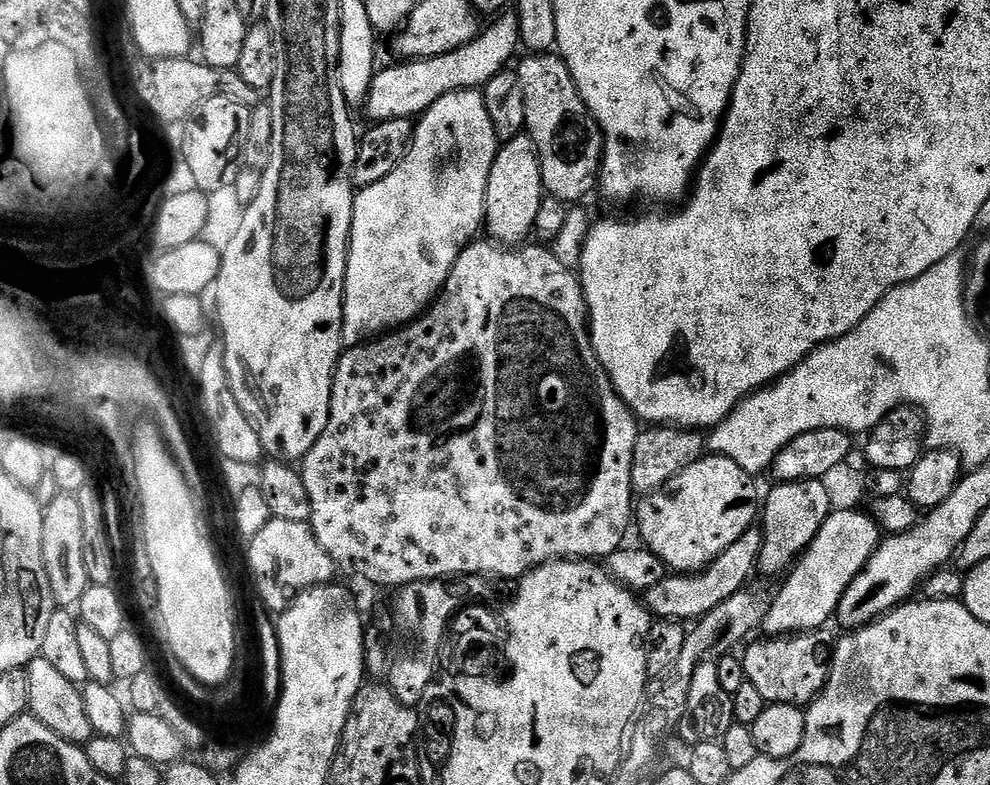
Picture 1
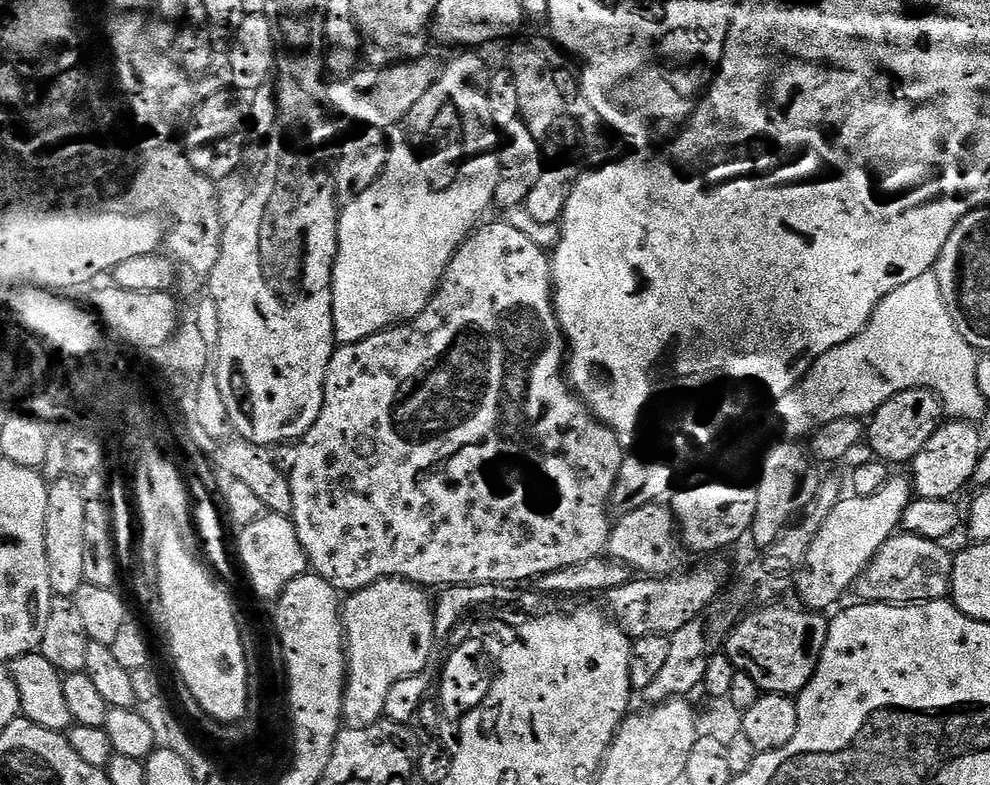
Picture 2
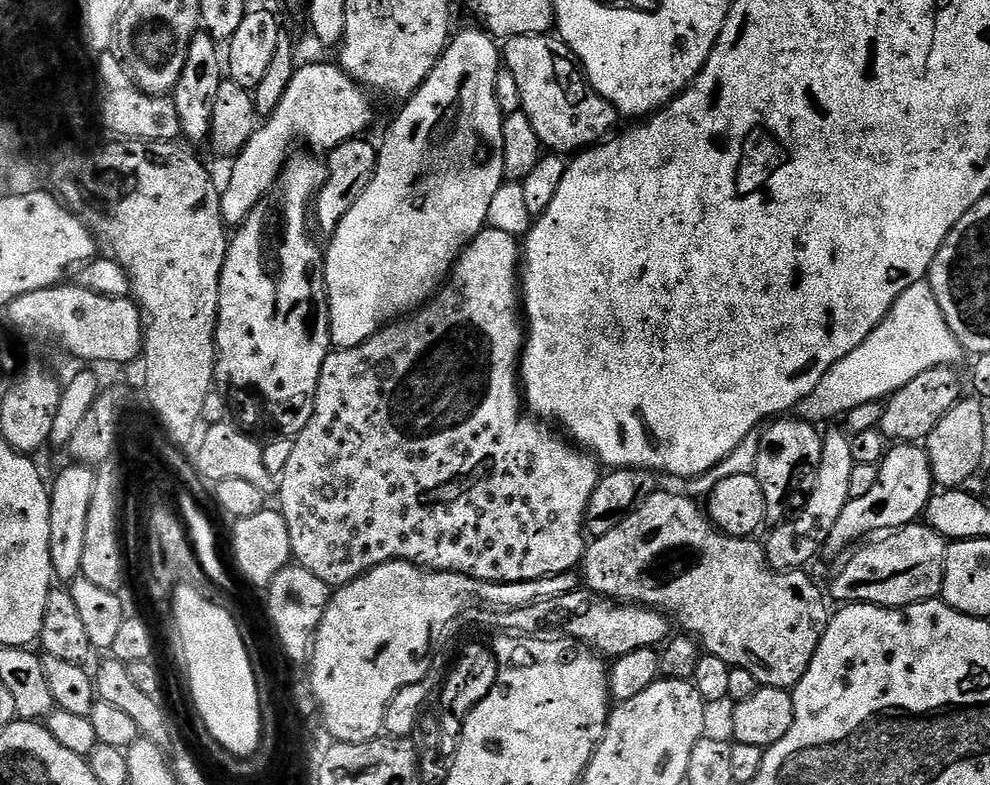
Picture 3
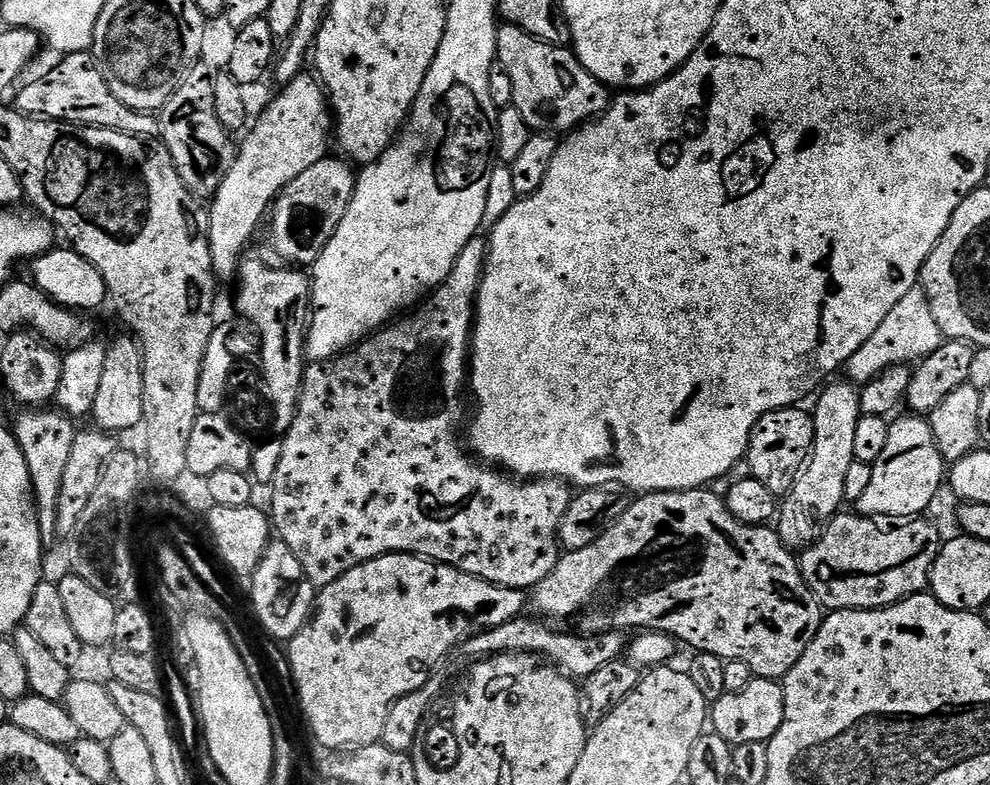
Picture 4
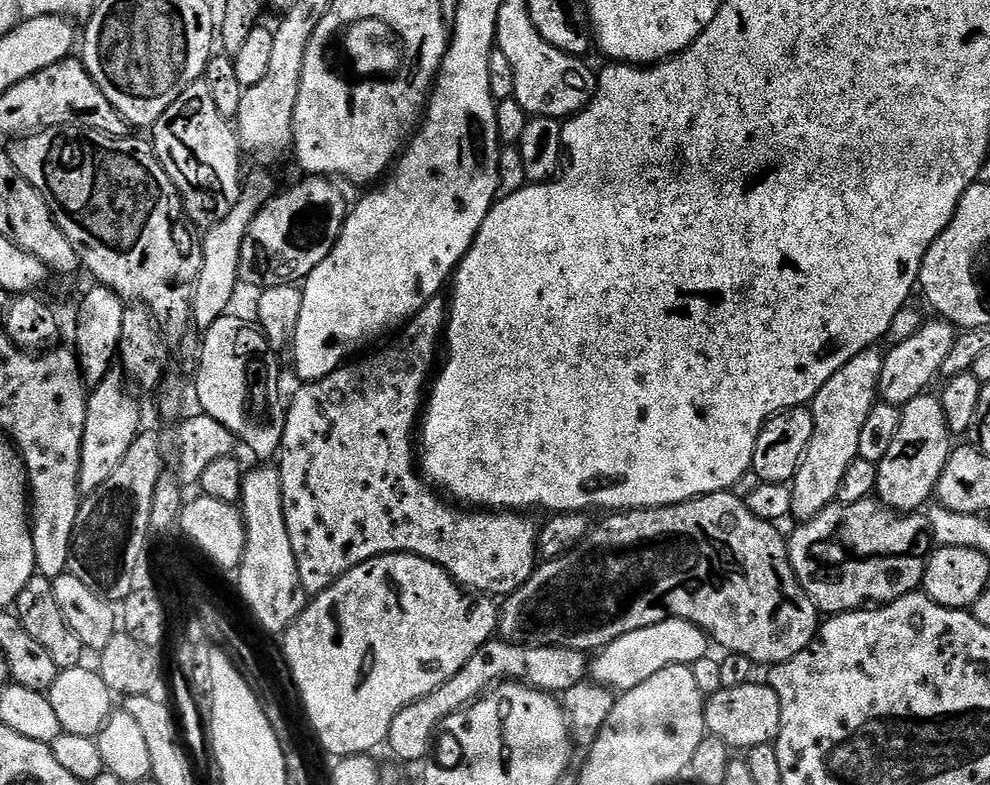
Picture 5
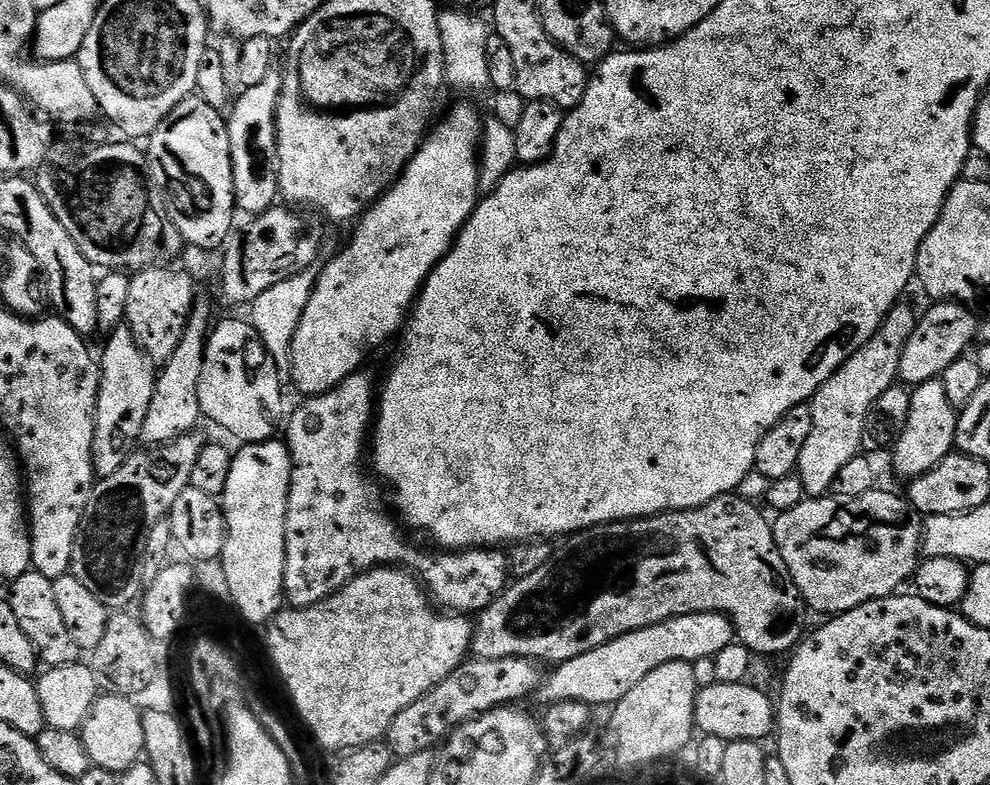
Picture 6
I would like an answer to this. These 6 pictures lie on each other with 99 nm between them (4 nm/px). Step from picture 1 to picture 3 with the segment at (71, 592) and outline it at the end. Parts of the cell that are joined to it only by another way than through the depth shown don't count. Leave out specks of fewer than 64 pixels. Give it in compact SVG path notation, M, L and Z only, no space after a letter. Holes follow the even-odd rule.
M75 462L69 463L69 468L64 468L56 476L56 481L51 481L50 495L50 562L52 574L57 581L71 582L80 575L82 570L82 549L86 543L86 518L90 515L90 501L94 498L95 471L91 467Z

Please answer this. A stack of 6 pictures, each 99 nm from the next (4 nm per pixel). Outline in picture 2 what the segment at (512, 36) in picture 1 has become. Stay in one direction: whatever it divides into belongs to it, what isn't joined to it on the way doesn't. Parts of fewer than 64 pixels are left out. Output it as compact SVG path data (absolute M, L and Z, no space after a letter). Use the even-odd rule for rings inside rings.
M428 59L406 60L403 64L394 64L386 68L364 66L364 69L361 67L346 76L333 79L333 84L331 81L326 88L327 107L337 117L345 116L346 119L360 124L356 126L391 130L403 122L406 114L414 110L414 106L418 106L422 94L426 94L426 90L430 90L440 77L441 65L438 66Z

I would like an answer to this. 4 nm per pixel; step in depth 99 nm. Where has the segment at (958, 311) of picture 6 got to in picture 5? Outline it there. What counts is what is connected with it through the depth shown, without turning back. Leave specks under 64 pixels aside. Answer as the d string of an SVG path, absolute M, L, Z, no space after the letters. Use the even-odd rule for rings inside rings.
M932 318L932 321L921 323L920 329L918 329L917 332L911 332L909 336L907 336L904 340L897 340L895 343L893 343L891 346L892 349L887 349L887 351L884 352L884 361L882 362L882 374L878 378L878 396L881 401L885 404L892 404L898 409L903 409L905 404L909 404L911 400L914 398L918 398L919 396L925 395L929 391L928 388L932 384L932 379L937 379L937 376L940 373L940 370L942 368L942 362L946 360L946 354L950 354L950 346L954 346L954 342L956 341L956 337L958 335L957 329L953 327L953 325L949 324L946 320L941 320L939 318Z

